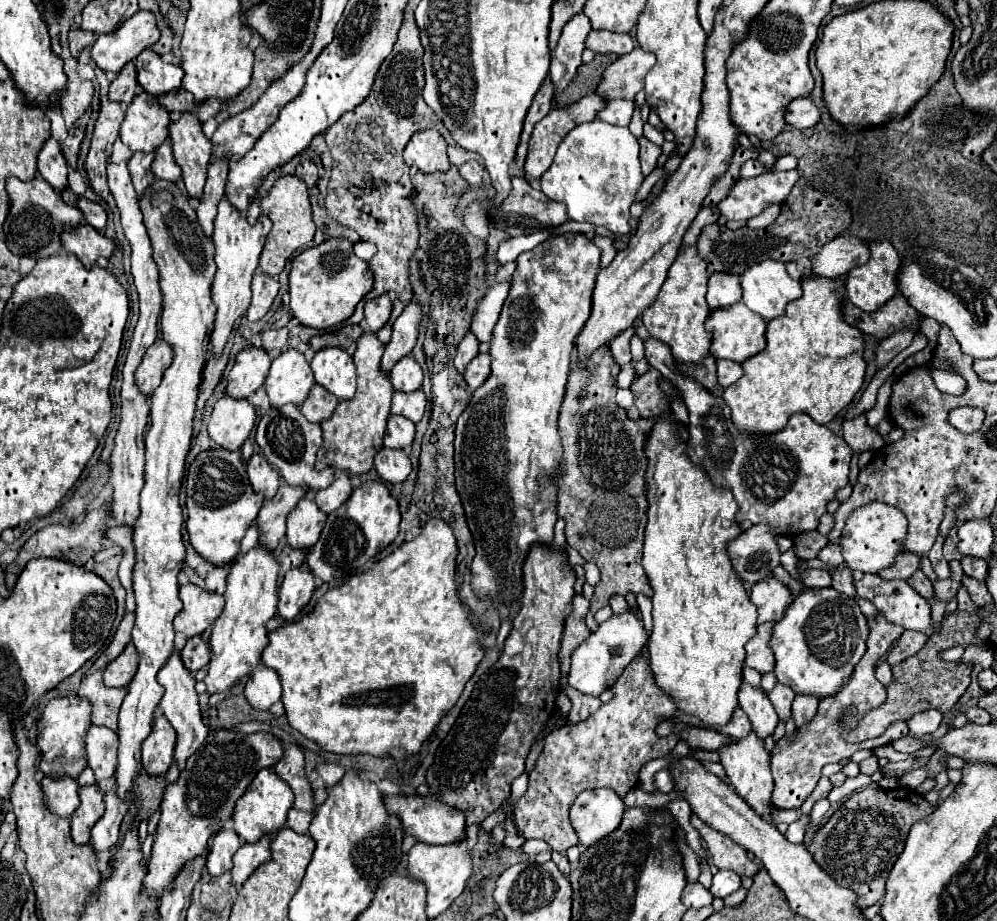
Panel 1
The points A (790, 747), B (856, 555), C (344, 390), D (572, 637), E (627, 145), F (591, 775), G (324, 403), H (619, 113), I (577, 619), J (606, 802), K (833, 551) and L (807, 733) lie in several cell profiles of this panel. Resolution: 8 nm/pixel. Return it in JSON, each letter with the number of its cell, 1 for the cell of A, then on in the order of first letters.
{"A":1,"B":2,"C":3,"D":4,"E":5,"F":6,"G":7,"H":8,"I":4,"J":9,"K":10,"L":1}

